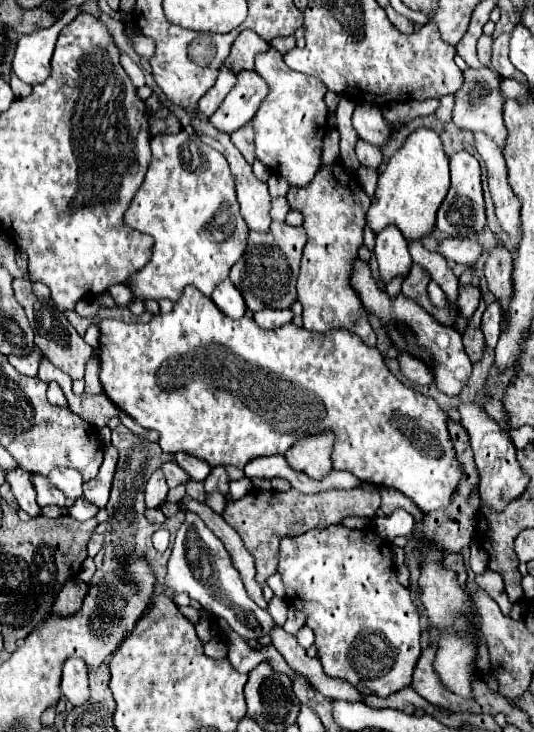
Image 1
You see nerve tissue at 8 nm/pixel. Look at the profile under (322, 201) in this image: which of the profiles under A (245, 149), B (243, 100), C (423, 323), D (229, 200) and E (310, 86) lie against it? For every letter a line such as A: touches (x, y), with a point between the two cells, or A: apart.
A: apart
B: apart
C: touches (354, 289)
D: apart
E: touches (309, 182)

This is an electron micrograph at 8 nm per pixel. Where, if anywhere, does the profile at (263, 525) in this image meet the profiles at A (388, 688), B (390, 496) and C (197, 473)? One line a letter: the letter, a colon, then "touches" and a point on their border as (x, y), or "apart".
A: touches (299, 535)
B: touches (380, 498)
C: apart

